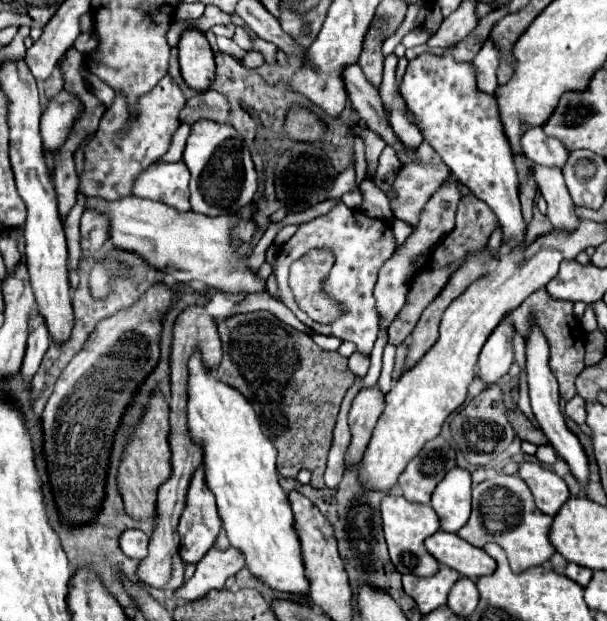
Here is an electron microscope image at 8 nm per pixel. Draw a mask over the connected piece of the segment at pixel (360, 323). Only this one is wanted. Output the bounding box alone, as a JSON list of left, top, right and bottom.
[275,202,395,354]

